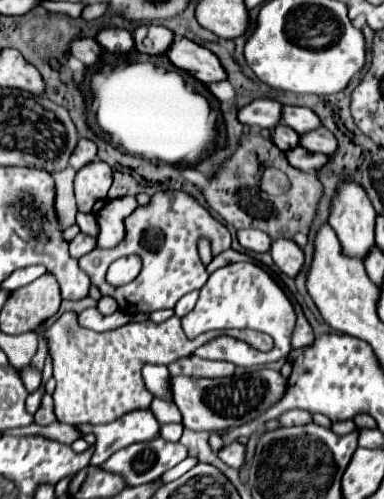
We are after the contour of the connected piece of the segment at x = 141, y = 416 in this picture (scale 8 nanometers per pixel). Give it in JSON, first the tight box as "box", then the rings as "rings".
{"box":[77,410,159,466],"rings":[[[139,410],[139,412],[129,412],[127,416],[121,416],[119,420],[103,426],[77,426],[83,432],[93,432],[97,434],[97,450],[91,458],[91,464],[99,466],[107,462],[111,454],[117,450],[135,444],[135,442],[147,442],[159,436],[159,422],[151,414],[151,410]]]}

